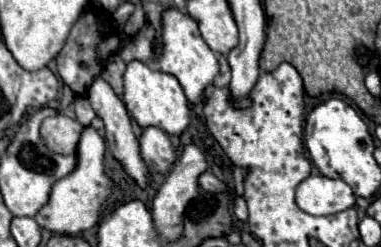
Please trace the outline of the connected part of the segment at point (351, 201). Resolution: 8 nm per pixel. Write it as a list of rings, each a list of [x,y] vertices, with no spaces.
[[[313,174],[297,186],[297,206],[313,216],[337,214],[355,206],[355,196],[349,184],[323,174]]]

